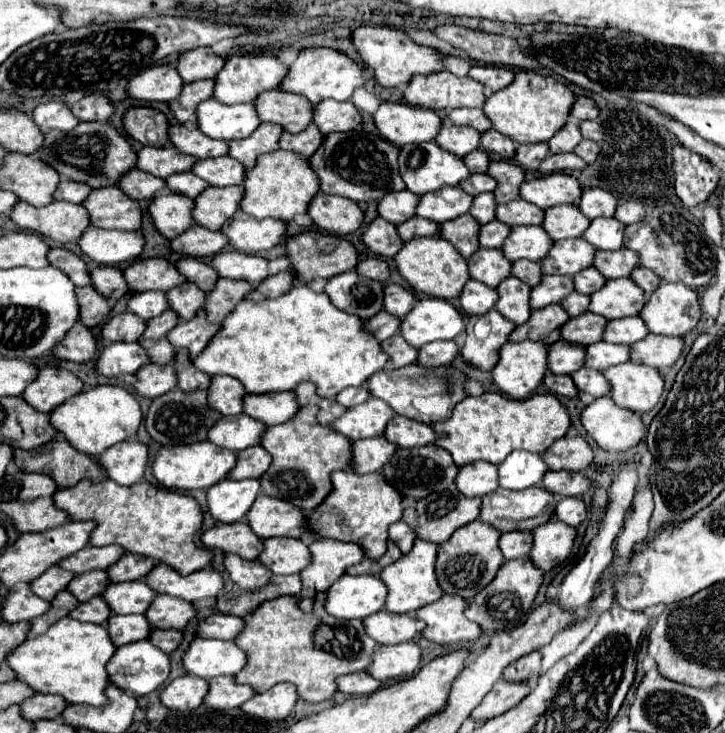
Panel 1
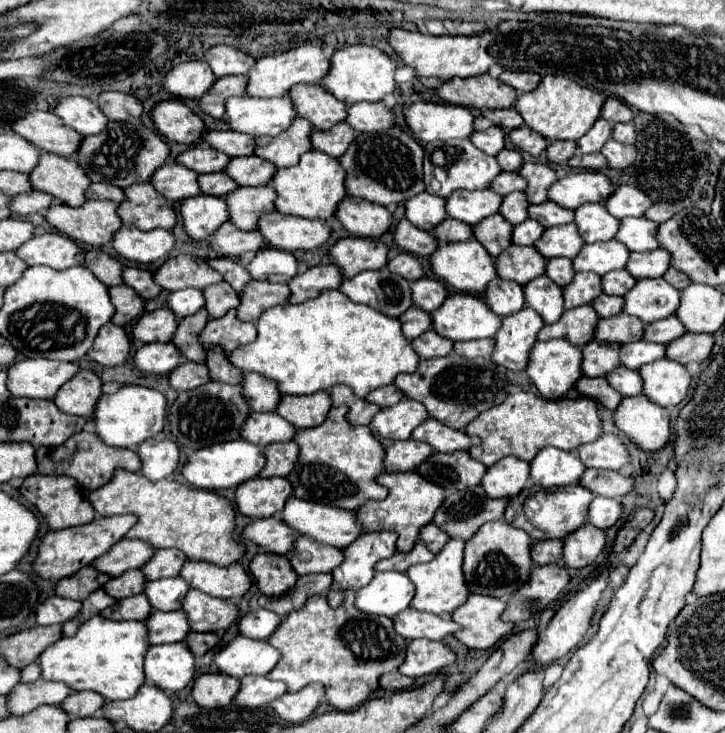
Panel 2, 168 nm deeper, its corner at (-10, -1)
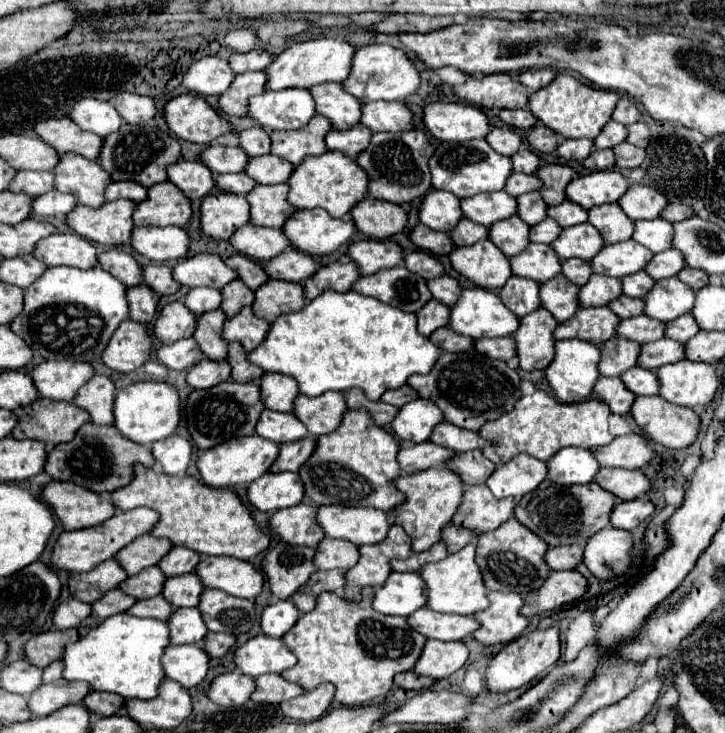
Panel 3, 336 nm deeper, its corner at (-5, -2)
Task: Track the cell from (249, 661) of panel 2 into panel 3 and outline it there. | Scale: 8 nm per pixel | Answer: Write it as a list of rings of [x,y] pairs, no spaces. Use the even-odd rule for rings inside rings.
[[[257,635],[245,645],[235,649],[235,665],[245,675],[259,677],[265,673],[281,673],[297,663],[297,657],[289,647],[275,637]]]

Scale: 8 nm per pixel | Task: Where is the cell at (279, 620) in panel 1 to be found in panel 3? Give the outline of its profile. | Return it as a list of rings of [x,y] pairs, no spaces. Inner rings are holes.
[[[365,587],[361,603],[349,603],[339,593],[321,593],[317,607],[305,613],[283,637],[299,659],[297,667],[287,669],[283,677],[307,691],[321,683],[333,683],[337,687],[335,701],[343,705],[359,707],[387,695],[393,677],[415,667],[427,637],[409,629],[407,617],[377,613],[373,609],[373,591],[373,587]]]

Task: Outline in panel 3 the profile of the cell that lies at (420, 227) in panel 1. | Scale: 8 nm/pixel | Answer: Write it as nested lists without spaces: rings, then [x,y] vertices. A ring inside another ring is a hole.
[[[461,219],[459,225],[449,233],[449,237],[453,239],[453,243],[457,247],[473,245],[473,243],[477,243],[481,239],[487,239],[487,235],[489,235],[489,227],[477,225],[477,223],[469,221],[469,219]]]

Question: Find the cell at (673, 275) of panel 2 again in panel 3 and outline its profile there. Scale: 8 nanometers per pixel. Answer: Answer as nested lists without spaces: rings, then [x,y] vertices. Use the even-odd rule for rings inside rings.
[[[685,267],[677,277],[679,277],[683,283],[691,285],[695,291],[701,289],[701,287],[705,287],[705,285],[709,285],[709,275],[707,275],[703,269],[689,269],[689,267]]]

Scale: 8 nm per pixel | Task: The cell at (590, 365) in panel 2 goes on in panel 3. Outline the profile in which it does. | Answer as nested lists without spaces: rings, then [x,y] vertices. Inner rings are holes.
[[[615,337],[607,343],[603,343],[601,351],[603,351],[603,359],[599,363],[601,375],[619,377],[621,373],[625,373],[627,369],[637,365],[641,345],[637,345],[635,341],[625,341],[623,337]]]

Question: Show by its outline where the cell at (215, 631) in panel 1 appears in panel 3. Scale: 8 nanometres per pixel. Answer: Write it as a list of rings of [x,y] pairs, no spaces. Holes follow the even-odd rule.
[[[279,601],[269,605],[263,611],[261,627],[263,633],[269,637],[283,637],[299,619],[299,609],[293,605],[293,601]]]

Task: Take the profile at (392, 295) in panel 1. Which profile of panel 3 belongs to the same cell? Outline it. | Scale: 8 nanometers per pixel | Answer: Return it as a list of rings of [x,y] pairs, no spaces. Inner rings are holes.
[[[449,275],[431,279],[429,281],[429,289],[433,293],[433,299],[437,299],[437,301],[441,301],[445,305],[455,305],[457,303],[457,297],[463,291],[461,283],[455,277],[449,277]]]

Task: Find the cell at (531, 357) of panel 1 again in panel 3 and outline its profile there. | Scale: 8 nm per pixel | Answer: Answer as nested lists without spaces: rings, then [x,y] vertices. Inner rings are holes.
[[[581,339],[557,341],[555,359],[545,369],[545,377],[551,385],[551,389],[555,391],[557,399],[561,399],[563,403],[581,403],[581,401],[589,399],[597,379],[601,377],[599,361],[601,361],[601,347],[599,345],[593,345],[593,343],[581,341]]]

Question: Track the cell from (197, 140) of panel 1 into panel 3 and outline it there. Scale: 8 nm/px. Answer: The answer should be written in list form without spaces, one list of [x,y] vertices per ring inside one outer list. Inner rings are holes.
[[[253,127],[247,131],[239,133],[239,145],[245,149],[247,155],[255,157],[255,155],[267,155],[271,149],[271,141],[269,141],[269,133],[261,127]]]

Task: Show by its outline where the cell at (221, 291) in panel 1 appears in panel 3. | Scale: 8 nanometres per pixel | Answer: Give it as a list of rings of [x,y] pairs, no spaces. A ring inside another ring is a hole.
[[[269,279],[265,285],[261,285],[255,293],[253,313],[263,319],[277,319],[281,313],[295,313],[297,309],[305,307],[305,295],[301,289],[301,283],[289,283],[289,281],[277,281]]]

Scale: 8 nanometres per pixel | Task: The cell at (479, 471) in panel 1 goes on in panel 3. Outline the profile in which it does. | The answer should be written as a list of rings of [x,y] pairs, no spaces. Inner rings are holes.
[[[521,453],[511,461],[499,465],[487,479],[487,487],[499,499],[511,495],[523,497],[535,491],[545,477],[547,477],[547,465],[543,461],[537,461],[537,457]]]

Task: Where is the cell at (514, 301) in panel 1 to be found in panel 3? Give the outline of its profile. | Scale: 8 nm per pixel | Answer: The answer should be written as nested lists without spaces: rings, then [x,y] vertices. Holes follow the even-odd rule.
[[[557,275],[551,281],[541,285],[541,301],[543,307],[549,309],[553,313],[553,317],[557,317],[557,321],[567,321],[571,319],[579,305],[577,305],[577,285],[569,283],[567,277]]]

